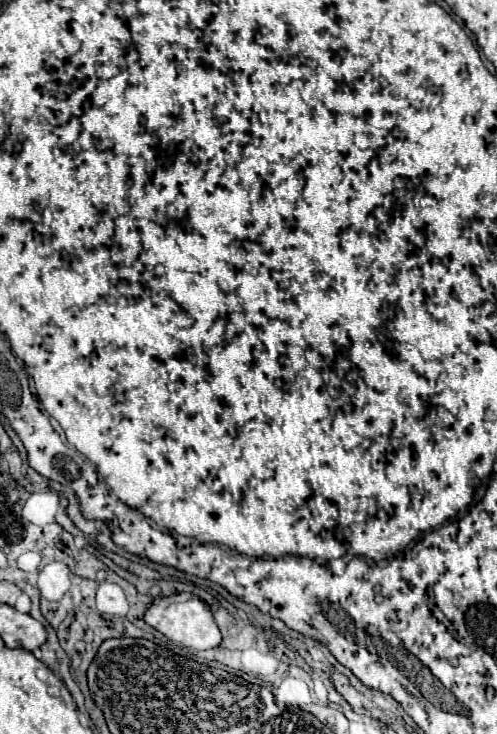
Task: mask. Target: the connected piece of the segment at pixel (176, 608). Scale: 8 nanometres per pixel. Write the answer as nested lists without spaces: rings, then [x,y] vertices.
[[[187,592],[169,598],[157,598],[145,612],[145,622],[167,638],[171,638],[173,642],[179,642],[193,650],[211,650],[221,644],[221,630],[213,618],[211,608],[203,600]]]

